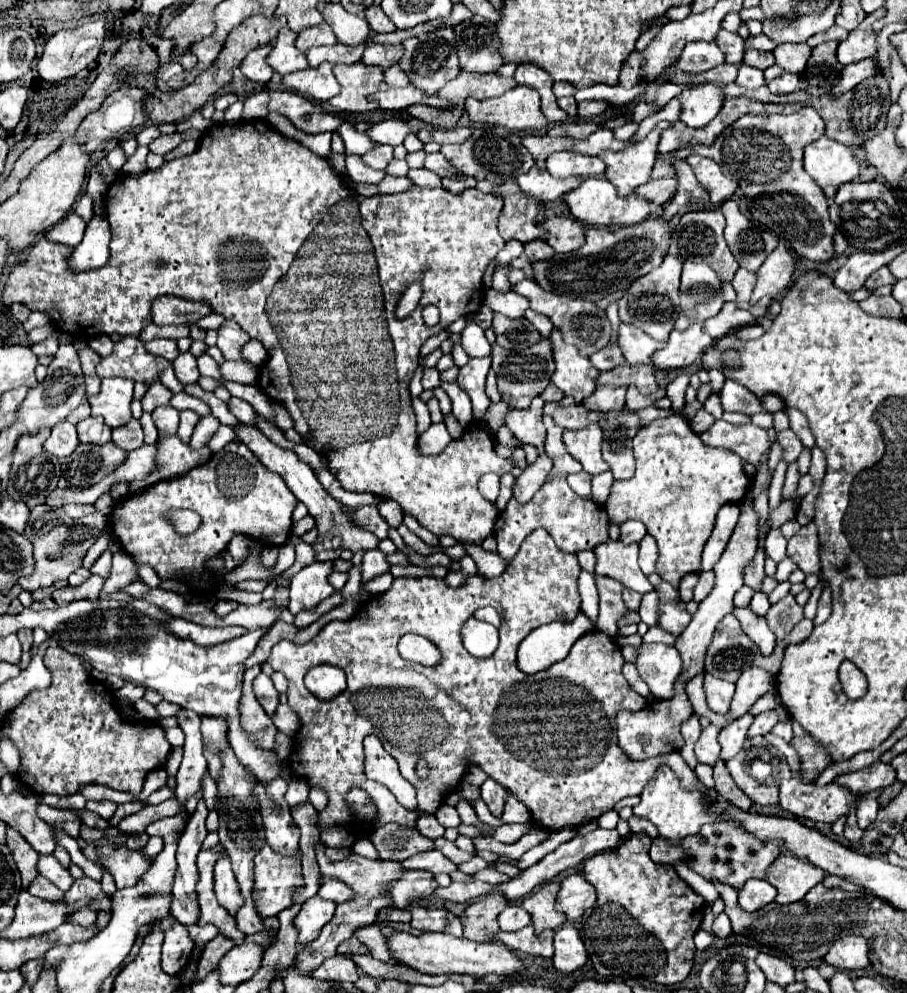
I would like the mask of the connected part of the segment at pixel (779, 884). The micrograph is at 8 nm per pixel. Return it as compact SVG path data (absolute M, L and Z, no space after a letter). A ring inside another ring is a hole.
M782 853L766 871L766 881L778 889L776 903L788 905L800 901L816 883L824 879L824 871L810 865L810 861L800 859L792 853Z

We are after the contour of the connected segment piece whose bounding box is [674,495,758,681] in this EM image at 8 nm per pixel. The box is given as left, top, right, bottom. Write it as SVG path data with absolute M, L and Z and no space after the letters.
M746 495L744 501L740 503L740 519L738 519L738 525L728 541L728 547L726 551L722 553L720 561L716 563L714 567L714 573L716 573L716 585L714 589L710 591L710 595L698 605L698 611L692 615L692 621L690 625L680 633L680 637L676 639L674 647L678 649L680 657L682 657L682 673L686 677L686 681L694 679L698 673L704 671L704 655L706 655L706 647L710 645L712 641L712 635L714 635L714 629L716 625L722 621L724 615L728 615L734 605L732 605L732 597L734 593L744 585L742 583L742 571L744 571L744 565L750 563L754 559L754 553L756 553L756 547L758 547L758 513L754 511L754 505L752 505L752 497Z

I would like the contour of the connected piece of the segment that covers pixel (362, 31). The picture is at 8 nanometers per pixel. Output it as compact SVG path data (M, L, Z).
M318 3L318 11L324 15L324 21L330 23L338 43L344 43L344 45L366 43L370 33L366 19L346 13L346 9L340 3Z

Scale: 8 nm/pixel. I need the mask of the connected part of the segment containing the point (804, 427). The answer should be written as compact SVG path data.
M786 407L784 411L786 411L788 419L790 419L790 429L798 435L798 439L802 441L802 445L804 445L806 449L812 449L812 447L814 447L814 435L812 435L812 431L810 431L810 427L808 427L806 415L800 413L798 409L790 409L790 407Z

